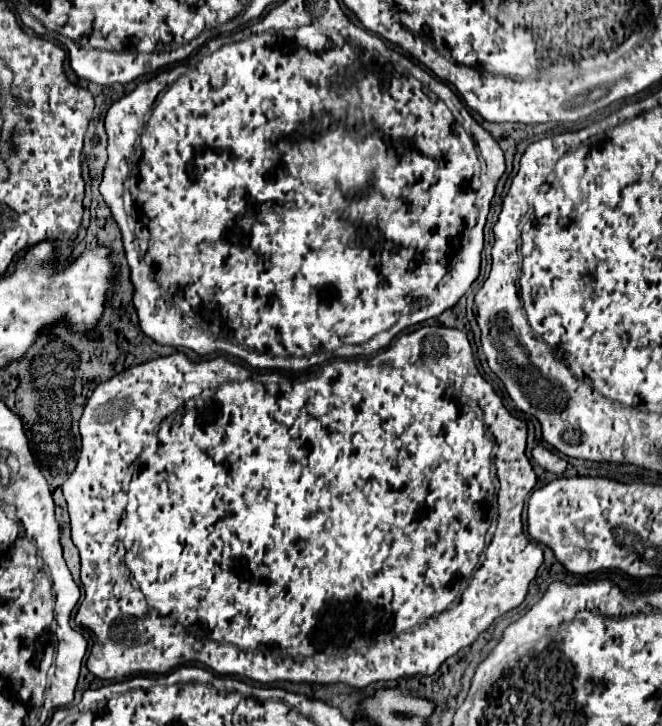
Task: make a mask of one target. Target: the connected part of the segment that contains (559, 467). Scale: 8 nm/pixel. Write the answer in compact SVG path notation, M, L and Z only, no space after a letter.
M535 446L533 458L535 458L535 462L537 462L539 466L543 466L545 470L549 470L549 472L553 472L553 474L557 474L557 476L561 476L561 474L567 470L567 460L561 458L559 454L547 450L545 446Z

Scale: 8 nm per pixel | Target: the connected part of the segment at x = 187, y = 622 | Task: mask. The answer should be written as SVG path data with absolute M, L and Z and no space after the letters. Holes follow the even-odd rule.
M421 326L409 334L401 334L391 348L375 354L369 360L341 360L335 358L319 368L313 368L311 372L305 374L297 374L297 372L281 372L281 370L253 370L253 368L245 368L241 364L229 362L225 356L217 356L211 360L199 360L193 362L187 358L187 354L183 352L175 352L171 356L163 356L163 358L155 358L151 362L127 368L123 372L119 372L119 376L113 376L111 380L99 384L93 392L93 396L89 398L89 402L85 404L83 416L79 420L79 428L81 428L81 452L79 452L79 460L75 470L71 472L71 476L65 480L65 484L61 486L63 496L67 500L69 506L69 516L71 516L71 540L79 550L81 556L81 582L85 588L85 600L81 602L77 614L75 614L75 624L93 640L91 646L91 654L87 658L87 670L91 674L95 674L101 680L115 680L115 678L127 678L127 676L135 676L141 672L159 672L165 674L177 666L183 664L203 664L207 668L211 668L213 672L221 674L221 676L245 676L249 680L261 682L261 684L269 684L269 682L317 682L317 684L349 684L353 688L367 688L369 684L375 682L387 682L387 680L399 680L399 678L425 678L425 676L433 676L435 672L439 672L441 664L451 658L453 654L457 654L461 648L469 646L481 632L485 632L495 618L503 616L505 612L517 608L525 596L527 596L527 586L529 582L535 578L537 568L543 564L543 548L537 544L531 544L527 540L527 536L523 536L523 522L521 522L521 512L523 512L523 504L527 494L533 490L533 486L537 484L537 476L533 472L533 466L529 462L529 458L525 456L525 442L527 442L527 424L523 420L519 420L515 416L511 416L507 412L507 408L501 404L501 398L495 394L495 390L491 388L491 384L485 382L485 378L479 374L475 360L473 360L473 350L471 344L467 340L467 334L457 330L457 328L445 328L445 326ZM495 448L495 468L497 468L497 478L501 482L499 486L499 496L497 496L497 504L499 504L499 512L497 512L497 530L493 535L491 544L487 546L485 552L485 560L479 568L467 564L467 560L463 560L463 546L469 546L469 550L481 550L481 522L487 520L489 514L489 502L493 502L493 496L496 490L491 477L491 466L494 465ZM131 464L135 464L135 473L131 480ZM125 516L125 564L123 564L123 542L119 540L119 522ZM129 572L135 578L135 582L139 584L139 590L133 586ZM465 580L471 580L467 586L467 592L463 592L461 600L459 592L461 592L461 584Z

